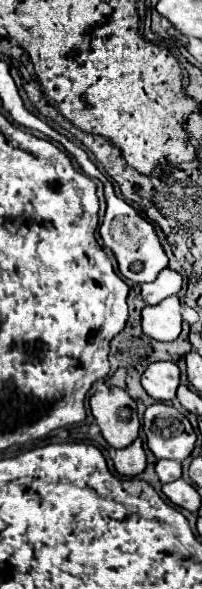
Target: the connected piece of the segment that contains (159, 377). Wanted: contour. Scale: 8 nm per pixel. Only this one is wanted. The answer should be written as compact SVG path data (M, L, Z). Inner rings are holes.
M152 362L142 374L142 388L154 400L170 402L176 398L176 388L180 382L180 370L174 362Z

